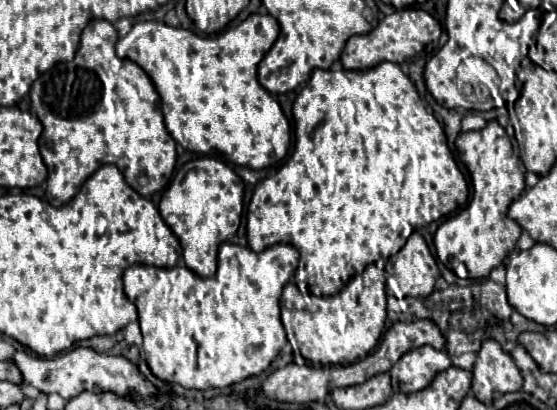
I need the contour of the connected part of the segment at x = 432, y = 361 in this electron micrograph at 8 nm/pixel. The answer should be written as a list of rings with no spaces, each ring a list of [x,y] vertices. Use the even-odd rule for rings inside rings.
[[[420,346],[406,352],[390,370],[394,392],[418,392],[426,388],[434,376],[452,366],[450,354],[446,350],[436,350],[432,346]]]

